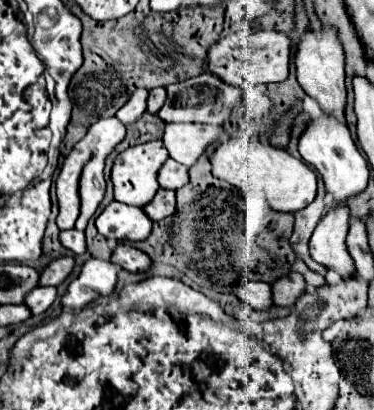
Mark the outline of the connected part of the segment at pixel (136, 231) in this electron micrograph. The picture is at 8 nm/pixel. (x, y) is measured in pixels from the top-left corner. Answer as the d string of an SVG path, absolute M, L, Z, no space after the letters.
M113 201L103 209L95 225L97 231L107 239L135 243L149 237L153 223L149 217L145 217L143 209Z

